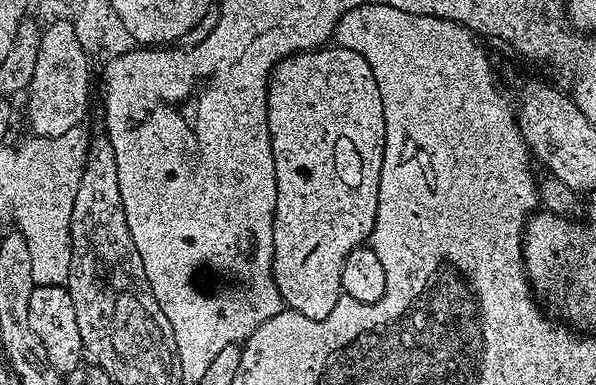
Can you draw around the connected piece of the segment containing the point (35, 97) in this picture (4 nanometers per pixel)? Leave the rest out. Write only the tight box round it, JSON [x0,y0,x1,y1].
[25,19,90,137]

